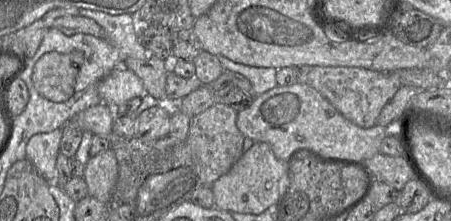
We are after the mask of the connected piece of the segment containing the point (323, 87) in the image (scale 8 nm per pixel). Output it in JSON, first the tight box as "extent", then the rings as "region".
{"extent":[306,66,402,128],"region":[[[313,66],[306,84],[322,94],[345,118],[362,128],[376,125],[381,110],[402,86],[393,73],[347,66]]]}

